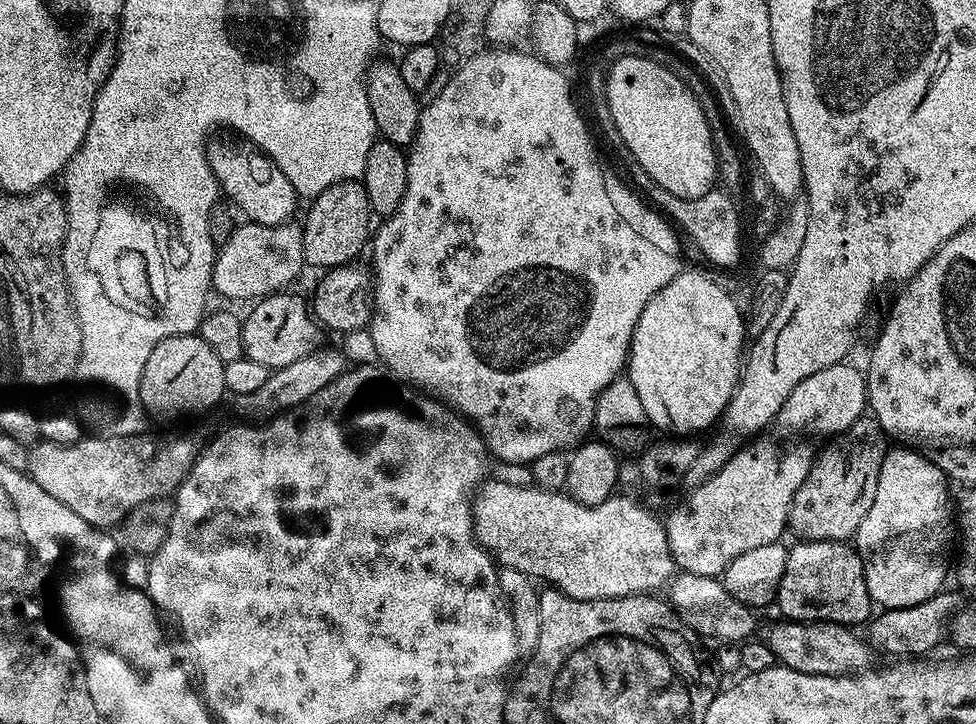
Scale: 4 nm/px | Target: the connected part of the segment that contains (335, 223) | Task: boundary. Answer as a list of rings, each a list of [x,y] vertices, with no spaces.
[[[343,180],[334,186],[330,186],[326,190],[322,190],[322,194],[318,194],[311,201],[312,204],[308,208],[308,217],[302,220],[304,237],[302,238],[302,250],[304,251],[305,265],[312,264],[319,270],[327,270],[330,268],[341,268],[344,264],[351,264],[357,259],[356,256],[360,251],[365,251],[366,245],[370,240],[370,228],[368,232],[368,216],[370,217],[370,209],[368,206],[368,195],[360,180]]]

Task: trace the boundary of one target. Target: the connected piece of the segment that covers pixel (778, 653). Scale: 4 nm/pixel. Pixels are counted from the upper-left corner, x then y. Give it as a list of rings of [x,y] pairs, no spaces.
[[[787,618],[779,621],[781,624],[772,624],[768,628],[766,643],[773,651],[775,659],[790,670],[798,670],[802,674],[822,674],[823,676],[850,676],[873,667],[872,656],[874,649],[871,644],[855,636],[851,627],[843,624],[825,624],[823,622],[801,622]]]

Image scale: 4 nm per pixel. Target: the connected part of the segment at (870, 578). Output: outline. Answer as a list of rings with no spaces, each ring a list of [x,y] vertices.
[[[903,446],[885,451],[874,502],[870,502],[870,510],[866,510],[866,518],[862,518],[854,537],[866,574],[866,590],[881,609],[918,606],[918,602],[926,602],[945,587],[944,579],[950,576],[948,547],[954,544],[954,504],[948,501],[948,487],[950,481],[944,471],[920,452]]]

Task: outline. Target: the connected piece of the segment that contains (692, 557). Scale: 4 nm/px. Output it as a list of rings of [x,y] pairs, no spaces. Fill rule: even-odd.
[[[845,362],[826,366],[826,370],[810,374],[810,378],[802,378],[802,382],[794,386],[790,398],[786,398],[782,410],[774,417],[766,434],[757,436],[739,448],[734,458],[722,466],[722,470],[714,473],[709,480],[695,485],[689,491],[692,493],[666,516],[664,529],[670,542],[670,554],[680,572],[720,578],[726,566],[730,566],[738,554],[746,554],[746,550],[755,550],[757,546],[770,546],[781,539],[780,535],[788,528],[794,494],[798,486],[806,482],[806,474],[810,474],[810,466],[818,449],[837,434],[847,432],[853,422],[865,415],[868,403],[866,376],[861,369],[859,372],[850,365]]]

